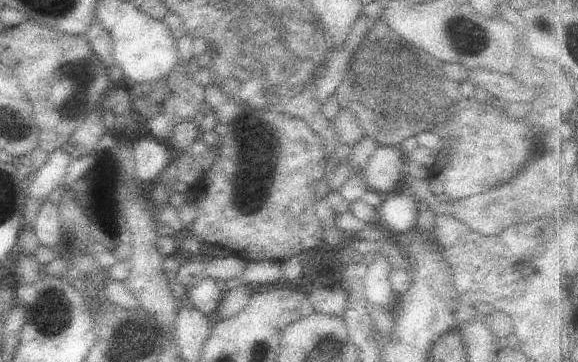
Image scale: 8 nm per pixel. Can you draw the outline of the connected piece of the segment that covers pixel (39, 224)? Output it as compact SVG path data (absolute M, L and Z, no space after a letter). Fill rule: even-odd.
M49 197L43 199L43 205L41 205L41 209L38 209L31 229L38 239L39 245L52 249L53 252L59 247L59 243L61 243L59 214L56 204Z

